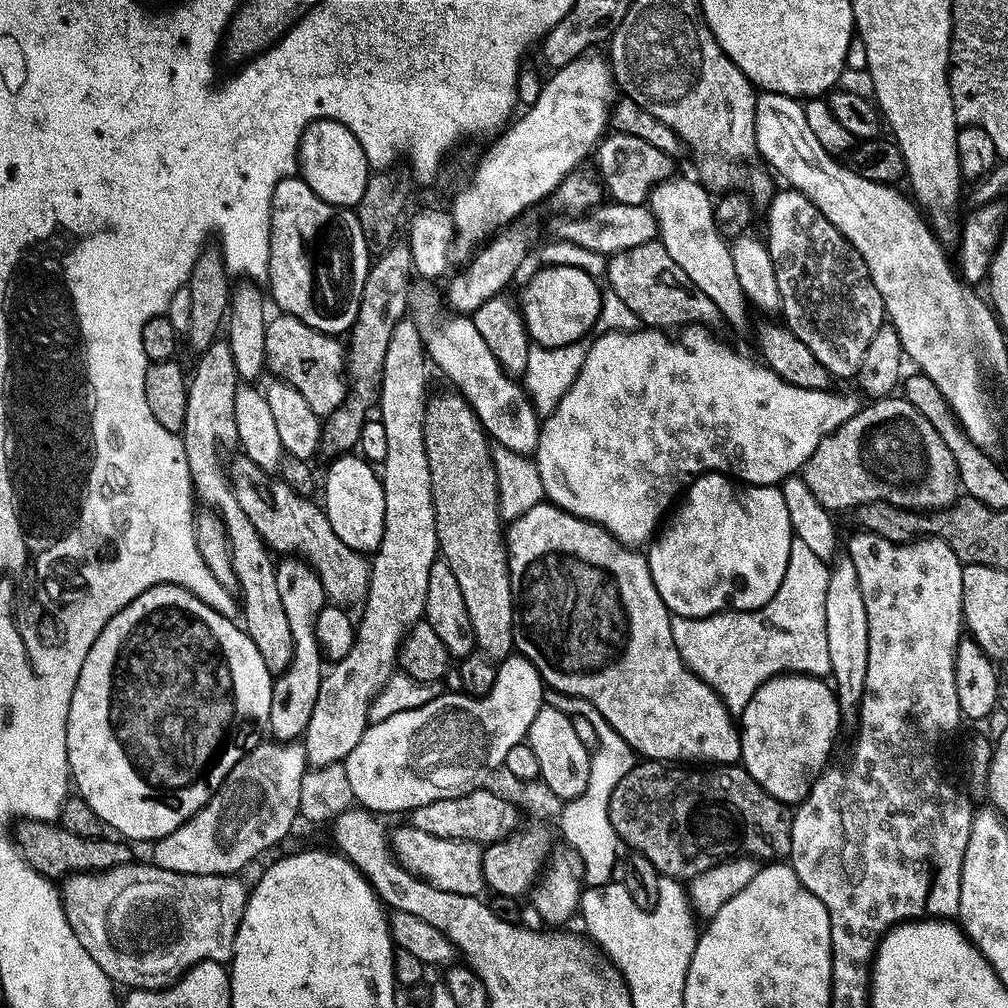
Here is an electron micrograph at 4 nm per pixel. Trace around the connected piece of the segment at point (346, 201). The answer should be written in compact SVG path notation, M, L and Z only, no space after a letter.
M316 120L306 126L300 139L298 172L308 183L310 190L318 194L318 198L344 210L355 209L356 203L362 198L362 190L366 190L370 175L368 159L358 138L345 124L337 120Z

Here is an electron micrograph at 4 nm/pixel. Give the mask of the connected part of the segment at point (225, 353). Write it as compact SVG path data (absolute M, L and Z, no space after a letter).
M218 338L206 351L199 353L197 360L200 361L196 364L196 370L190 374L188 380L186 418L182 429L186 462L190 466L191 487L195 495L198 498L200 495L201 500L206 503L203 505L215 512L224 523L228 547L232 549L232 569L236 575L238 598L244 602L242 627L254 646L258 646L258 654L262 654L262 662L266 662L268 671L279 674L287 670L292 657L292 635L290 622L286 622L282 597L278 595L274 556L268 545L260 539L258 530L254 530L254 522L246 518L245 511L238 504L226 464L224 468L223 448L235 445L238 434L234 402L240 379L234 366L234 354L230 354L227 339Z

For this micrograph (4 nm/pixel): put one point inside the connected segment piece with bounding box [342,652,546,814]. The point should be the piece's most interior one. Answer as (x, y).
(447, 747)

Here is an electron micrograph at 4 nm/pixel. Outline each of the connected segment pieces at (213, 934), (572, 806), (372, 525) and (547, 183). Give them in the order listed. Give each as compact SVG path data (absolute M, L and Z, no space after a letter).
M131 862L104 871L73 872L62 884L64 913L74 934L78 934L78 942L86 946L86 954L117 985L125 984L128 990L167 986L203 960L231 961L234 938L250 891L240 878L236 874L174 873L151 862Z
M576 696L563 697L562 704L569 713L581 714L594 726L595 733L598 734L598 746L590 752L592 757L590 782L586 786L586 790L582 790L582 794L578 798L569 800L563 805L558 824L562 831L568 832L564 838L570 843L567 845L576 853L581 862L582 878L587 885L589 883L592 886L602 886L611 876L616 879L616 882L623 881L627 861L623 857L616 859L620 839L616 832L605 830L606 813L614 786L618 786L618 782L622 782L622 778L626 778L626 774L630 774L632 767L638 763L637 753L632 751L631 746L618 734L618 730L611 728L606 722L606 718L602 718L602 714L598 714L594 705L580 700Z
M342 454L335 457L335 460L326 472L325 480L322 480L322 492L324 488L324 505L322 511L325 520L330 522L331 529L346 544L356 552L365 554L375 553L382 542L385 533L386 502L384 483L379 473L374 472L367 459L356 454Z
M592 55L577 56L566 66L555 69L541 86L536 101L525 110L524 117L513 119L495 137L497 140L477 162L468 185L452 200L453 229L464 228L466 233L472 233L470 220L476 220L476 233L497 229L543 196L549 197L599 145L610 124L614 81L609 61Z

